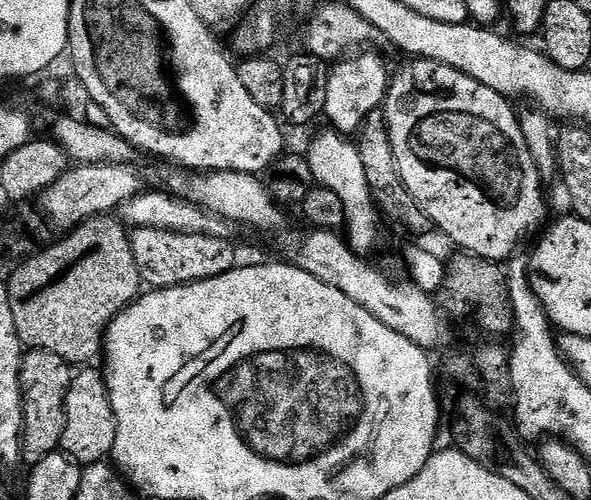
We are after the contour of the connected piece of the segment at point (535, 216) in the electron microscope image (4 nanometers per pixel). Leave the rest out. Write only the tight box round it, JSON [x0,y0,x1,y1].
[384,58,547,261]

